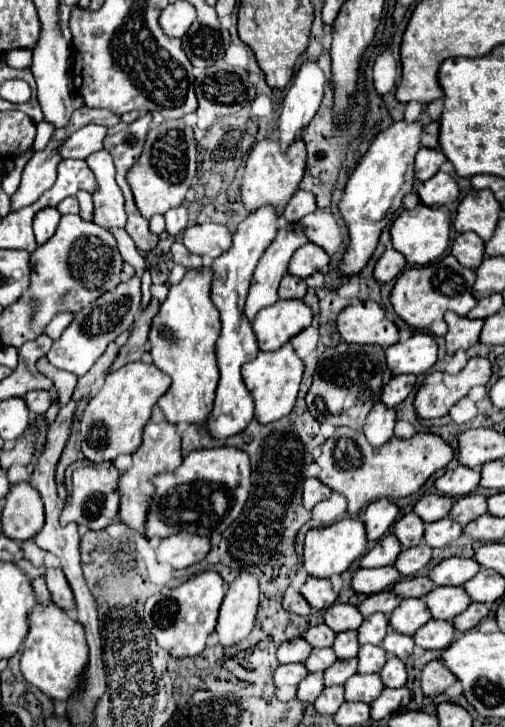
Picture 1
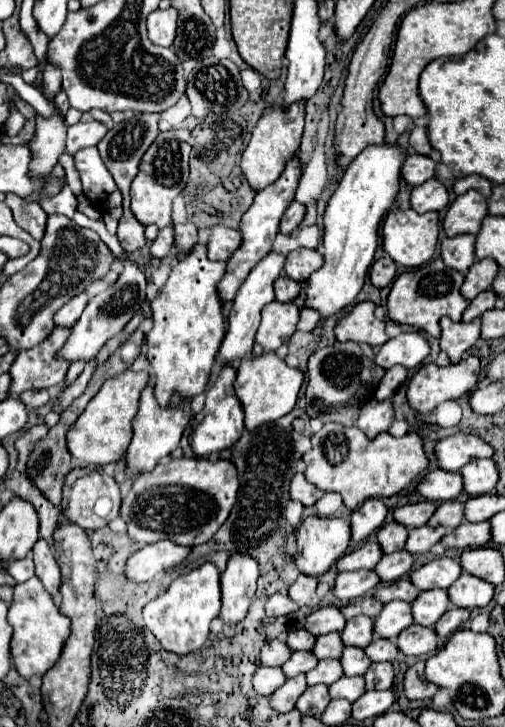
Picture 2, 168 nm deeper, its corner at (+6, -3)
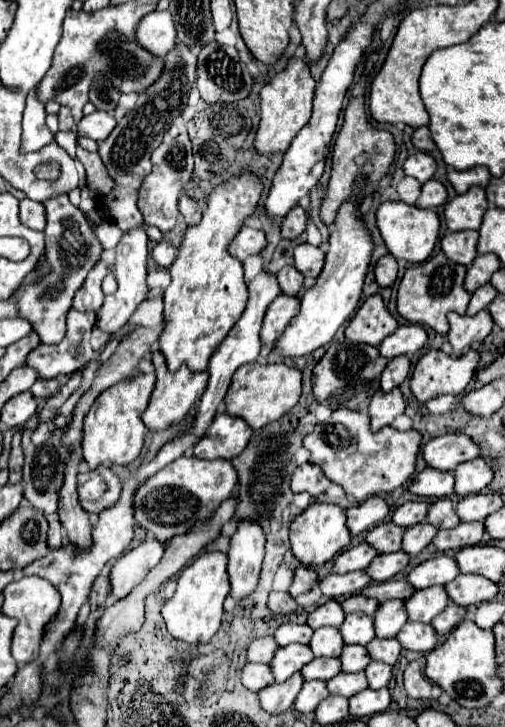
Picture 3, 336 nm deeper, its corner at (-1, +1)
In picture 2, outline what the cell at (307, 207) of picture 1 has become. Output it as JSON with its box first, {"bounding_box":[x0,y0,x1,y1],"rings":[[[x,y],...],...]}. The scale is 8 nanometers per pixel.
{"bounding_box":[280,200,306,234],"rings":[[[294,200],[294,202],[288,206],[288,210],[284,212],[284,216],[282,216],[280,232],[282,232],[282,234],[290,234],[294,228],[298,228],[300,222],[304,220],[304,214],[306,214],[306,206]]]}

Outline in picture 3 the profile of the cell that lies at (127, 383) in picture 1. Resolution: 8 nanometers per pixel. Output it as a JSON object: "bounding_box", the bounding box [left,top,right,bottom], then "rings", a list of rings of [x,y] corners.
{"bounding_box":[83,372,155,470],"rings":[[[155,372],[141,374],[133,378],[133,382],[121,382],[121,386],[111,386],[103,394],[99,394],[89,414],[85,416],[83,426],[83,456],[91,470],[95,470],[99,464],[127,466],[139,456],[147,434],[147,426],[143,424],[141,414],[149,404],[153,388],[155,388]]]}

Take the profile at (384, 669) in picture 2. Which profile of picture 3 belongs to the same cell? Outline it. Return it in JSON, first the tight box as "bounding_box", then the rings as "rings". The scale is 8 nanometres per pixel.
{"bounding_box":[365,662,393,690],"rings":[[[371,662],[371,664],[365,668],[369,688],[373,688],[373,690],[385,688],[387,682],[391,680],[391,670],[393,670],[393,668],[391,668],[389,664],[385,664],[385,662]]]}

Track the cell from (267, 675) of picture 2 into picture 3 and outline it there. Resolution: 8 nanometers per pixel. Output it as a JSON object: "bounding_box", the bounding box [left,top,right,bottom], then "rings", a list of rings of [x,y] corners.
{"bounding_box":[241,664,273,692],"rings":[[[245,664],[241,670],[241,682],[253,692],[269,686],[273,682],[273,674],[269,674],[269,664]]]}

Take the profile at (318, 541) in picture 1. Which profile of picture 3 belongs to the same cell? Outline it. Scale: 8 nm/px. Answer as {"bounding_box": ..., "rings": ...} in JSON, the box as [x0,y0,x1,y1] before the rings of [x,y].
{"bounding_box":[289,502,351,566],"rings":[[[313,502],[305,512],[301,512],[289,526],[289,538],[291,538],[291,552],[293,556],[307,566],[325,564],[331,560],[337,552],[349,546],[351,534],[345,526],[345,510],[335,504],[319,504]]]}

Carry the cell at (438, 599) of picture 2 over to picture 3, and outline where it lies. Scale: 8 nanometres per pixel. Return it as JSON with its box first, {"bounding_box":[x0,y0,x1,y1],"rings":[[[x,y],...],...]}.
{"bounding_box":[405,586,449,624],"rings":[[[433,586],[429,590],[415,590],[413,598],[405,602],[405,610],[409,616],[409,622],[423,622],[429,624],[435,614],[439,614],[449,604],[449,598],[445,594],[445,588]]]}

